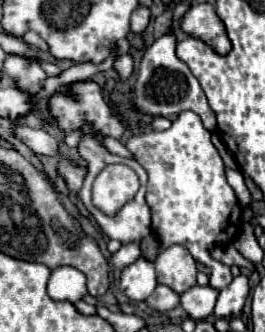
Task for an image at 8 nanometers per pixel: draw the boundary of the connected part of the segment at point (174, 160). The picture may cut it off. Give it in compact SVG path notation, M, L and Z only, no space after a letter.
M180 112L168 130L142 132L142 134L130 138L126 142L126 148L142 164L142 168L146 168L148 174L146 202L152 210L152 228L158 234L160 248L168 248L172 244L186 246L198 262L212 268L212 278L216 280L216 290L226 288L232 282L230 266L216 262L210 256L210 248L218 246L218 244L228 244L234 240L234 236L238 234L238 228L242 224L242 208L238 204L232 186L226 182L224 162L222 162L216 146L212 144L210 132L208 130L204 132L204 126L202 126L202 120L198 120L198 114Z

